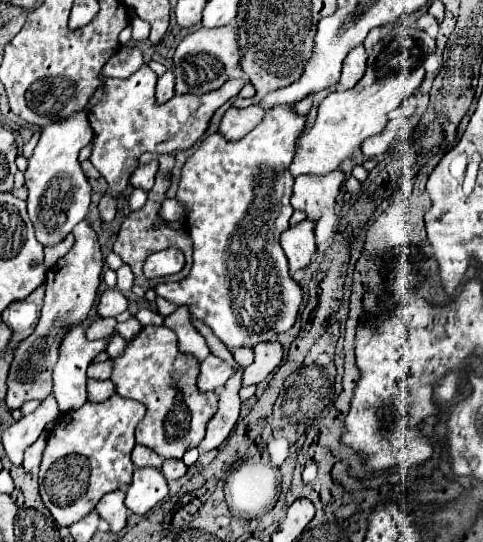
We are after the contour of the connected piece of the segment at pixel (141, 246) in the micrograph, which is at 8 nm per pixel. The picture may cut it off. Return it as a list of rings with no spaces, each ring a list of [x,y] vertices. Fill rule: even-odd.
[[[160,155],[158,161],[160,161],[160,169],[158,169],[158,175],[156,175],[156,185],[148,191],[148,201],[146,201],[146,205],[144,205],[142,209],[132,211],[132,213],[128,215],[128,219],[122,223],[122,227],[120,227],[120,231],[118,231],[118,237],[116,237],[116,241],[114,241],[114,253],[118,253],[118,255],[124,259],[124,263],[130,265],[132,271],[134,271],[134,277],[136,277],[136,279],[134,279],[132,291],[134,291],[138,297],[144,297],[144,293],[146,293],[150,287],[154,287],[158,283],[168,283],[184,279],[184,277],[190,273],[190,265],[192,265],[192,251],[194,251],[194,249],[192,249],[192,239],[190,239],[188,231],[186,231],[186,229],[172,229],[172,227],[168,227],[166,221],[160,221],[160,219],[158,219],[158,213],[160,213],[162,203],[164,203],[164,199],[166,199],[166,191],[168,191],[168,187],[170,187],[170,177],[172,177],[172,169],[174,169],[174,157],[172,157],[172,155]],[[168,247],[176,247],[176,249],[180,249],[180,251],[184,253],[184,257],[186,257],[184,269],[182,269],[180,273],[171,276],[148,279],[148,277],[144,275],[144,271],[142,271],[142,269],[144,269],[144,261],[148,259],[148,255],[152,255],[152,253],[156,253],[156,251],[162,251],[162,249],[168,249]]]

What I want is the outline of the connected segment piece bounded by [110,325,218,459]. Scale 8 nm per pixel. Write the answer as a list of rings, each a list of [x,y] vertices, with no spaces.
[[[166,325],[142,327],[128,343],[124,355],[114,359],[110,381],[114,381],[116,393],[126,399],[136,399],[148,409],[146,417],[136,427],[136,443],[150,447],[164,459],[172,459],[182,457],[204,439],[206,423],[218,407],[218,395],[198,389],[198,369],[200,361],[178,349],[178,337]]]

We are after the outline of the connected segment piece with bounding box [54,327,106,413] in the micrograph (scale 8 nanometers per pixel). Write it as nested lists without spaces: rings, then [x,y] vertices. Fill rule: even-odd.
[[[74,327],[74,331],[66,335],[58,365],[54,367],[54,395],[62,413],[76,411],[88,401],[86,369],[104,347],[106,341],[88,341],[82,327]]]

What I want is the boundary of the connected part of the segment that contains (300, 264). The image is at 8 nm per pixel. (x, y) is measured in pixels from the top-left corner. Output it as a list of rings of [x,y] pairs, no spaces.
[[[308,219],[300,221],[298,225],[294,225],[282,233],[280,243],[282,243],[282,249],[288,257],[290,273],[294,275],[298,269],[304,269],[312,261],[312,255],[316,251],[314,223]]]

